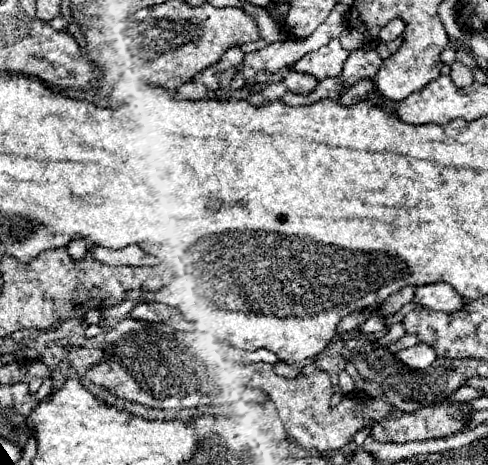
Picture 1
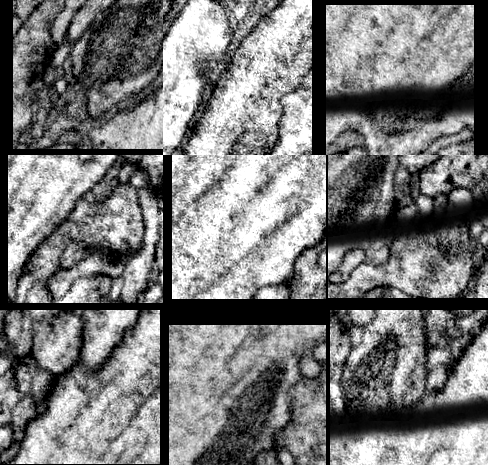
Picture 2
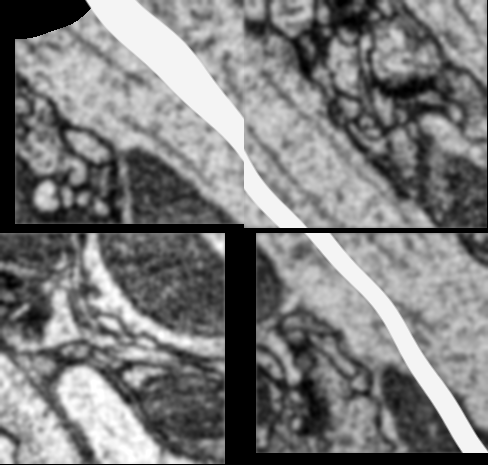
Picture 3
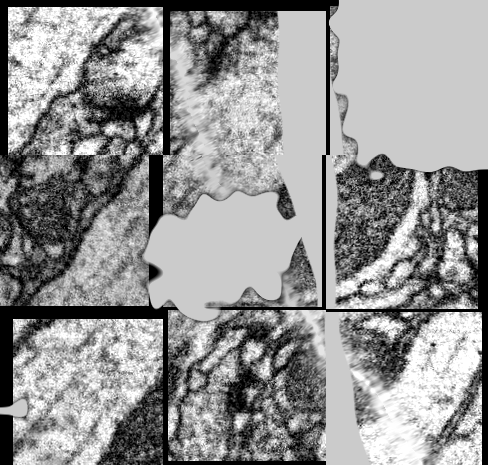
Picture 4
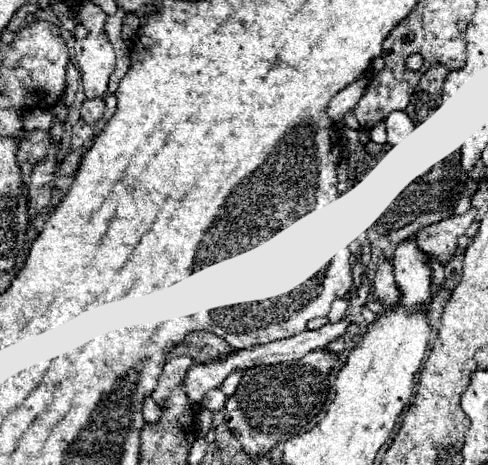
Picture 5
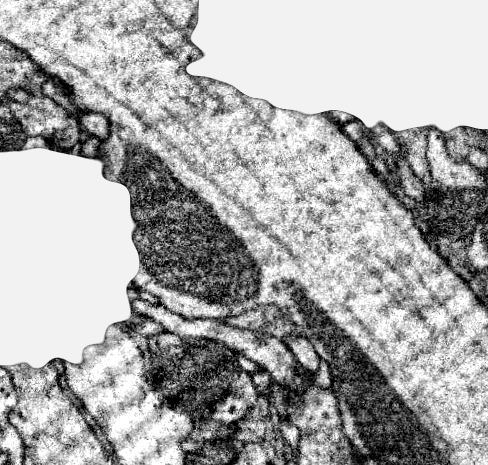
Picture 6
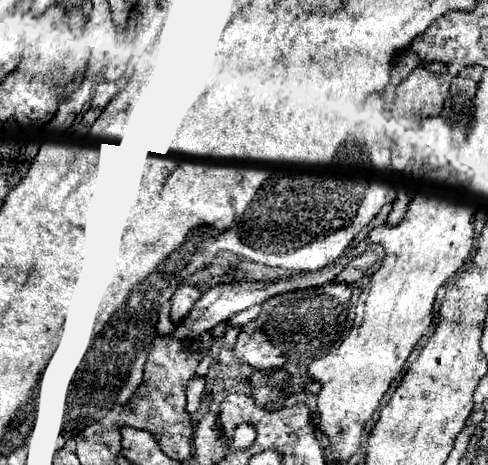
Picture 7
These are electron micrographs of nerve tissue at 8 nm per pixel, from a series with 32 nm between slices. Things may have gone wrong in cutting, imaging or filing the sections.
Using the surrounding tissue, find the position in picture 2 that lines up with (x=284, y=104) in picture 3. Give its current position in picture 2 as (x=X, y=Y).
(x=63, y=440)

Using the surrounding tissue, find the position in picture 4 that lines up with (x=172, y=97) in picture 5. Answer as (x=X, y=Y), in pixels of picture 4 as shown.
(x=242, y=106)

